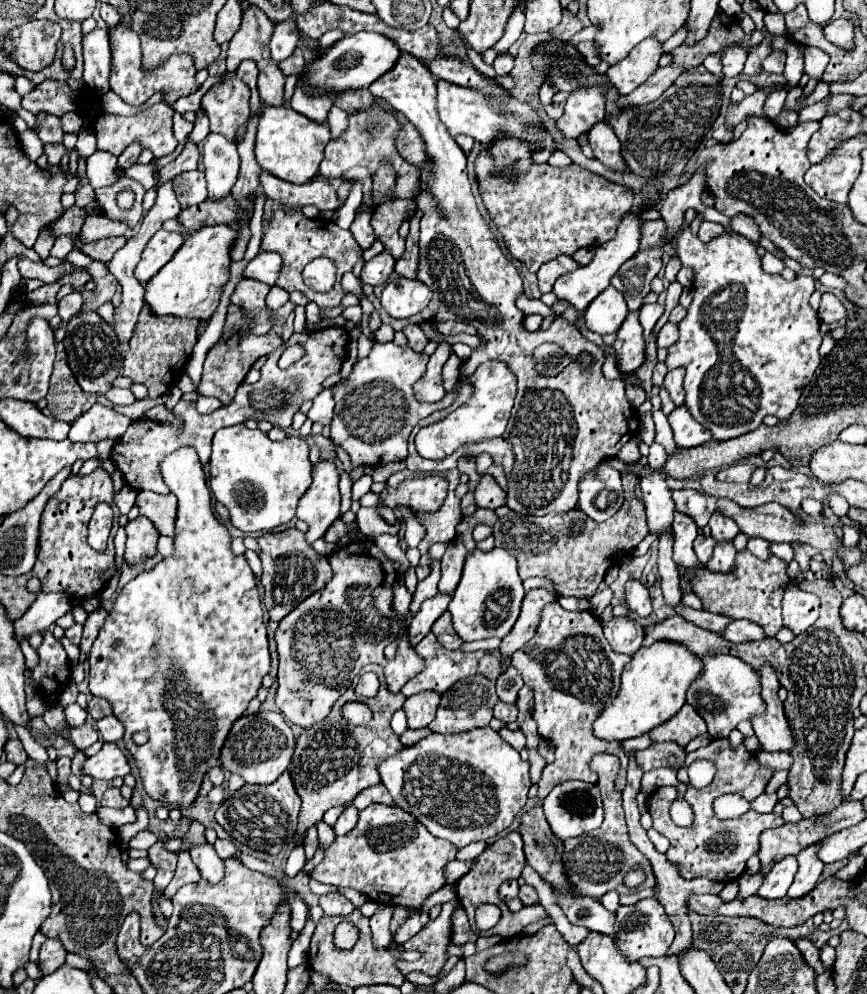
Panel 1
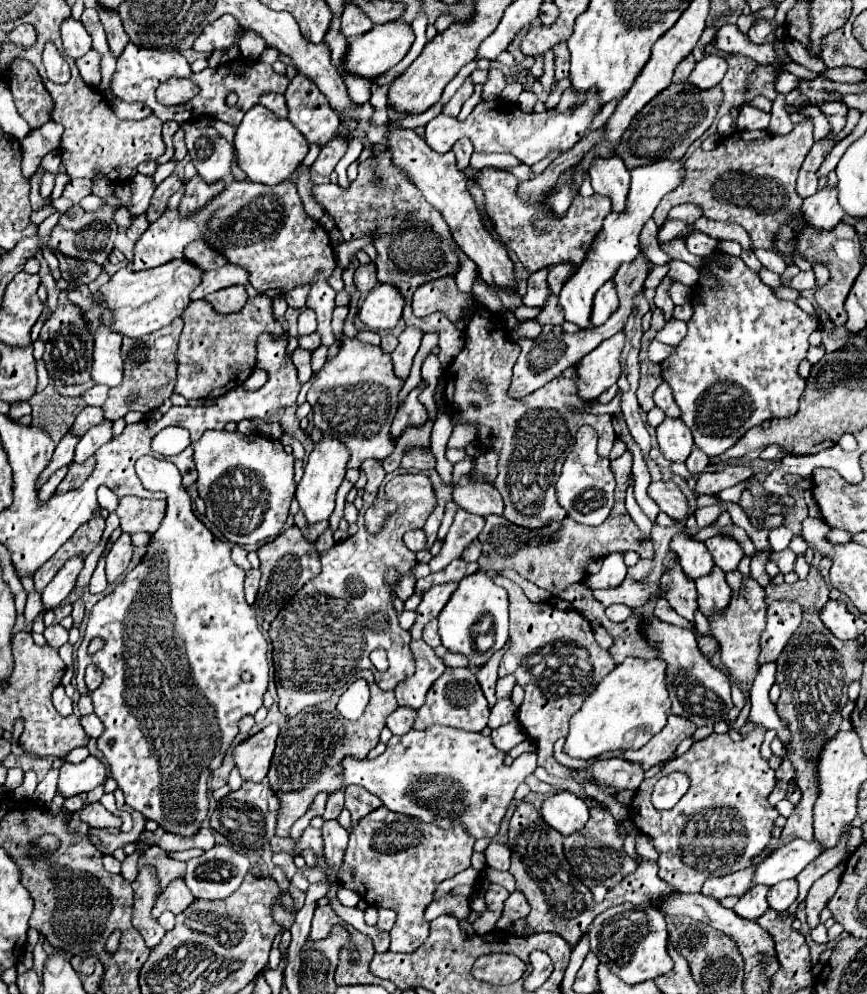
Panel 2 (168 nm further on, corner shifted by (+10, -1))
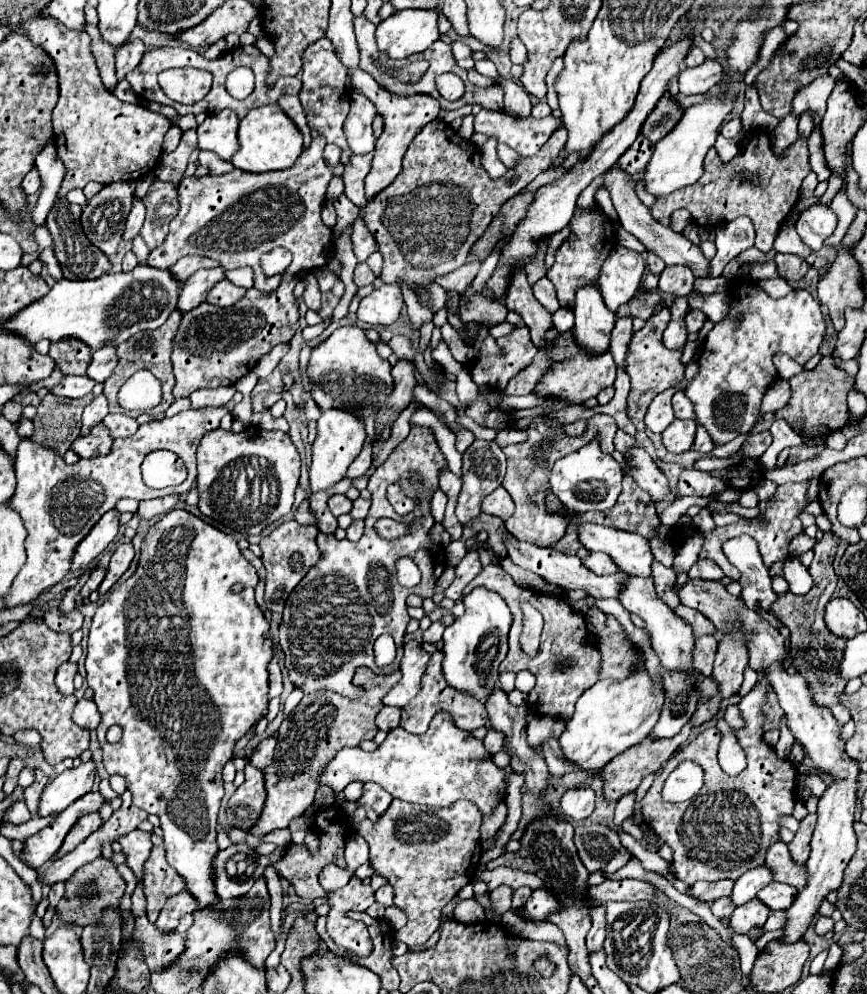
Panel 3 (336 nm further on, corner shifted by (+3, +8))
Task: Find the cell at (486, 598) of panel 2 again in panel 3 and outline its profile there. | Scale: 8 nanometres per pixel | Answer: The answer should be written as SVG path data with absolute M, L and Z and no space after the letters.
M483 587L473 589L465 599L465 615L455 619L451 627L443 633L443 677L445 681L481 703L499 687L499 665L507 655L507 633L511 627L511 611L505 607L505 601Z

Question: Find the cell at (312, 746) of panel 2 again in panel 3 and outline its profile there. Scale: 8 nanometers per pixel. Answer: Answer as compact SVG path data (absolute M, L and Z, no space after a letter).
M367 667L355 670L352 683L365 689L363 697L349 699L331 691L309 693L301 699L301 703L285 717L279 727L277 751L275 759L265 773L265 807L261 819L247 831L255 837L263 837L275 829L283 829L291 819L305 813L311 807L315 791L317 791L317 775L319 771L335 757L335 753L343 747L357 747L363 739L373 739L377 733L375 715L383 709L383 695L401 679L401 671L393 671L389 675L377 675Z

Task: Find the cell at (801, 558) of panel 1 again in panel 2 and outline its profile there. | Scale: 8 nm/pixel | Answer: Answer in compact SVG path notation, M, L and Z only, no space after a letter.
M778 526L778 528L774 528L774 530L770 532L768 542L770 542L770 546L774 548L774 552L780 552L780 550L786 550L786 548L788 548L792 536L794 536L794 534L792 534L786 526Z

